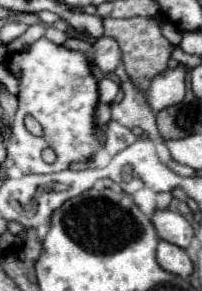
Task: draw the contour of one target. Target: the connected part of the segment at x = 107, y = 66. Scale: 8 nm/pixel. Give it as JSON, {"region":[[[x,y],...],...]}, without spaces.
{"region":[[[100,37],[94,43],[94,63],[104,71],[104,73],[112,73],[116,69],[116,65],[120,63],[120,47],[114,39],[110,37]]]}

